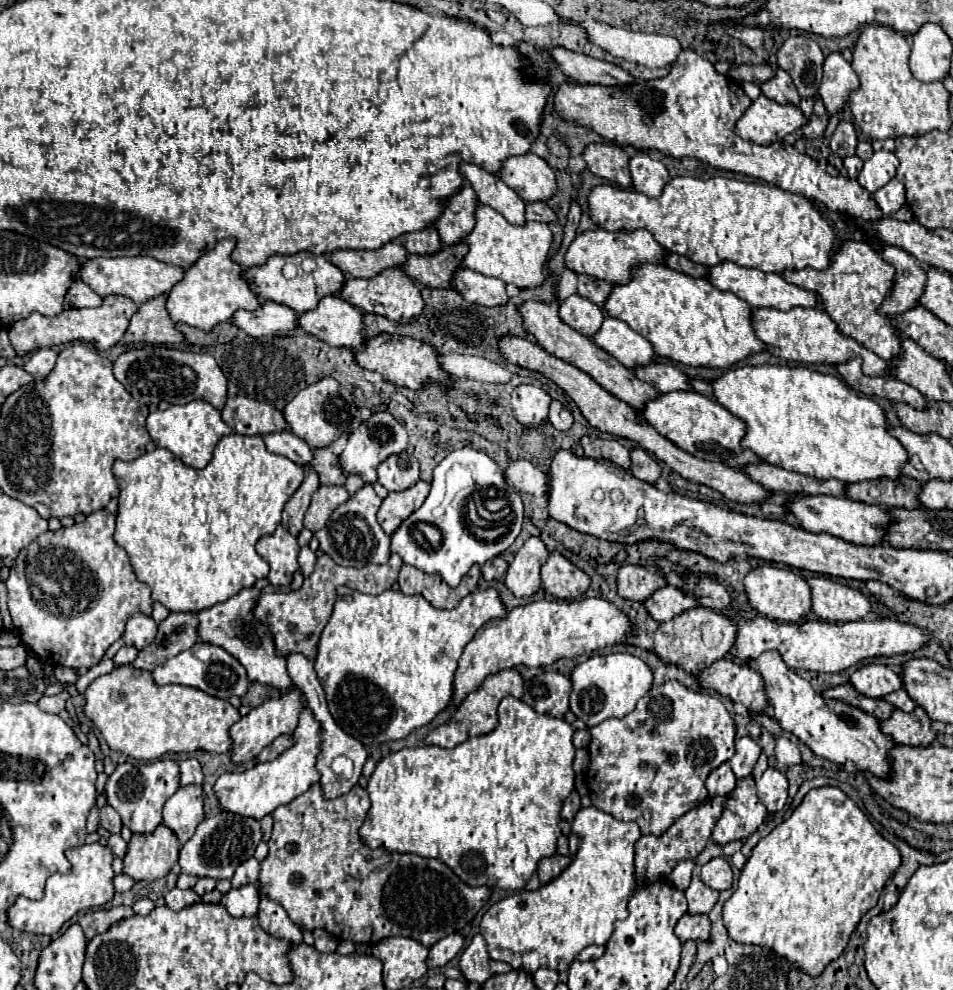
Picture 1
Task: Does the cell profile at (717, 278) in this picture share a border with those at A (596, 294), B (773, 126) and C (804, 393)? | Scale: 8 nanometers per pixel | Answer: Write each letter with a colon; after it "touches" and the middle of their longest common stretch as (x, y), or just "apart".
A: apart
B: apart
C: apart

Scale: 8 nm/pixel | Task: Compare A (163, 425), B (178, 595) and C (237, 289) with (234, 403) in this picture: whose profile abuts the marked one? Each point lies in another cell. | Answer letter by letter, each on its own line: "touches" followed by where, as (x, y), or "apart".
A: touches (225, 422)
B: touches (246, 434)
C: apart

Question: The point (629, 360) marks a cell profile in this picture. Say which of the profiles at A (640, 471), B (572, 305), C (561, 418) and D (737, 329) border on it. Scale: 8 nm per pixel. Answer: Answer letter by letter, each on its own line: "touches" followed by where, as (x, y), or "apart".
A: apart
B: touches (599, 326)
C: apart
D: touches (635, 331)

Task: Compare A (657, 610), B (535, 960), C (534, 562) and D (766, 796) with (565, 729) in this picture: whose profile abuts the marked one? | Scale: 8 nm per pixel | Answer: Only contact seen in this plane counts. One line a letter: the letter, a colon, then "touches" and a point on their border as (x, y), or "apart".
A: apart
B: touches (519, 890)
C: apart
D: apart

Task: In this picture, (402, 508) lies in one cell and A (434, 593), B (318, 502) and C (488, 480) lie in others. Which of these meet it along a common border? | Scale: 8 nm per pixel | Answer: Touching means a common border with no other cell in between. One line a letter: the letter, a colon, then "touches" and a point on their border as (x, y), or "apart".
A: apart
B: apart
C: touches (412, 511)

